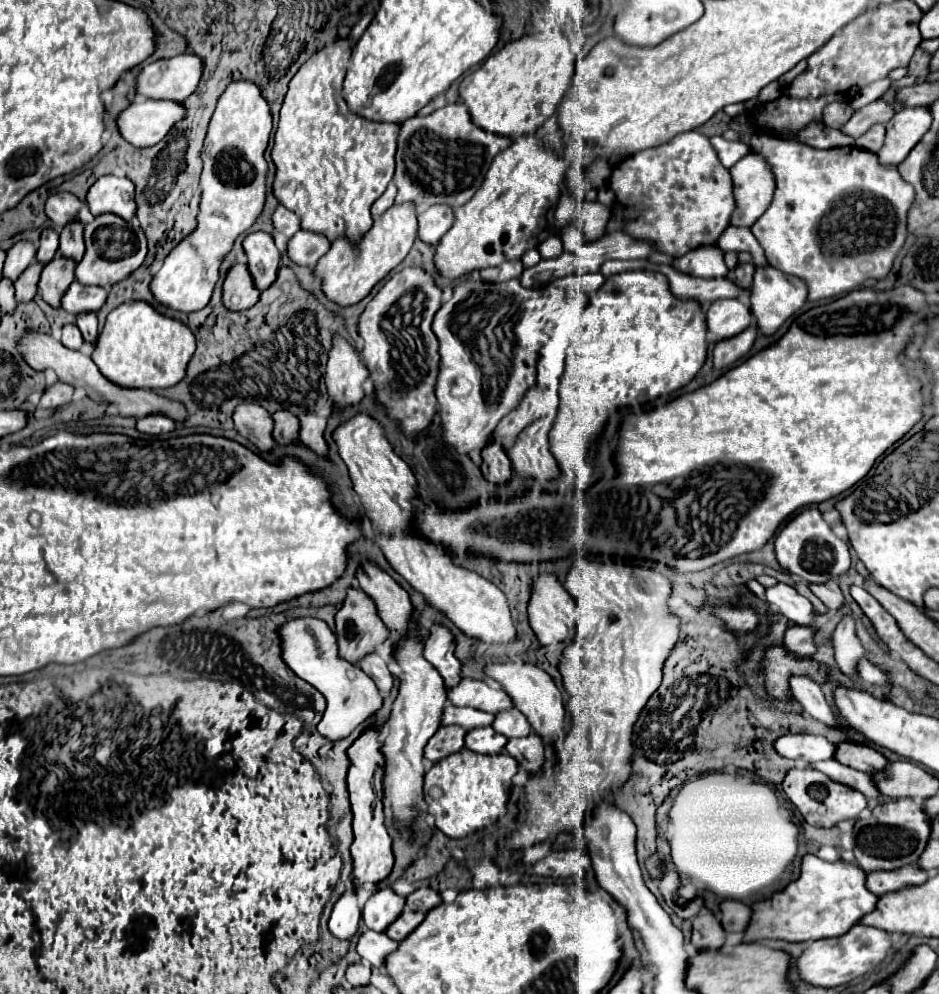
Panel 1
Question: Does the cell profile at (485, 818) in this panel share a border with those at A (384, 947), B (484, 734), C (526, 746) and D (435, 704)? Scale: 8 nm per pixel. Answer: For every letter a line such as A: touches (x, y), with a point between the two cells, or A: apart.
A: apart
B: touches (477, 752)
C: touches (512, 757)
D: touches (426, 743)

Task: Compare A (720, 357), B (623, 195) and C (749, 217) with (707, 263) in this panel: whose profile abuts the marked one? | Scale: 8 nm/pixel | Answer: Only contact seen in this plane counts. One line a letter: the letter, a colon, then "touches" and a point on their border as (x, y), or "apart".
A: apart
B: touches (694, 249)
C: apart

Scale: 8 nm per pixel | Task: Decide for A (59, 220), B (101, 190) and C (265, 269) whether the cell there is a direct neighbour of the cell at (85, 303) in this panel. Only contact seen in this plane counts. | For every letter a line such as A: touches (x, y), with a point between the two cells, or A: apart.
A: apart
B: apart
C: apart

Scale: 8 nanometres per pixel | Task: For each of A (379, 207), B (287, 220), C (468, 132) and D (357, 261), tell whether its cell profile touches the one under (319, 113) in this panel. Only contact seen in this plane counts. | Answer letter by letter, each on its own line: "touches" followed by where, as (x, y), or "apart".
A: touches (377, 198)
B: touches (293, 213)
C: touches (395, 152)
D: touches (350, 241)

